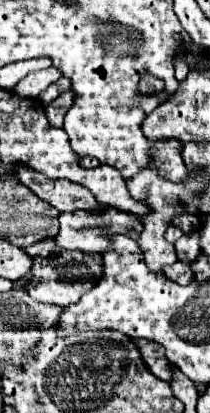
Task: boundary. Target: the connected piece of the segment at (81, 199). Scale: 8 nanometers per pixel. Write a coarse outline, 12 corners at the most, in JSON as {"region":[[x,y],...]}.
{"region":[[27,168],[17,178],[59,212],[99,212],[93,194]]}

